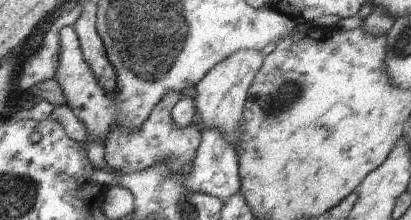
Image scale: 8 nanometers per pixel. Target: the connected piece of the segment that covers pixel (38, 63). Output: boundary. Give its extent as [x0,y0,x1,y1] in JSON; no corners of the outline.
[16,16,72,92]

